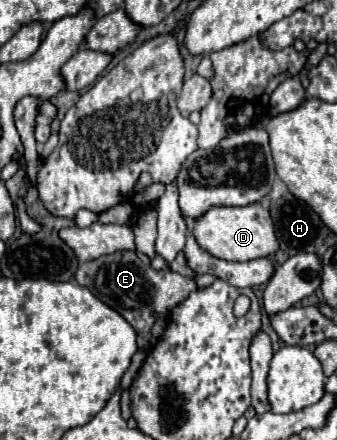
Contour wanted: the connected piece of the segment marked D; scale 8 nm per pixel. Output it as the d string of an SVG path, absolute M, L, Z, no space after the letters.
M252 203L246 207L212 207L200 219L196 219L192 233L200 247L204 247L210 255L226 261L252 261L274 255L280 249L274 221L262 203Z

